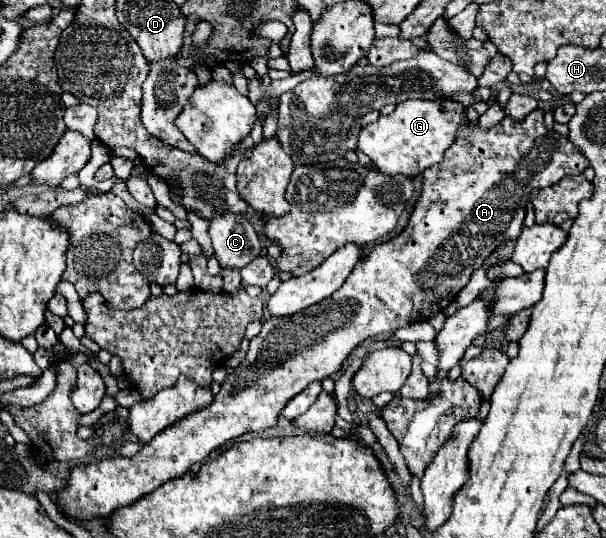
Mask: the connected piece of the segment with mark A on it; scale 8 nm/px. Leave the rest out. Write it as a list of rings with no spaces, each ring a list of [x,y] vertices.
[[[542,110],[530,112],[524,122],[516,122],[506,116],[488,132],[480,130],[478,126],[464,126],[464,132],[460,132],[456,144],[448,148],[444,160],[424,172],[424,188],[410,222],[400,236],[378,244],[370,254],[366,254],[354,266],[346,282],[328,300],[322,300],[304,312],[296,312],[296,316],[270,316],[264,322],[262,332],[250,340],[250,350],[246,352],[244,360],[222,382],[222,390],[214,396],[208,410],[204,408],[192,416],[186,416],[180,420],[180,424],[172,424],[172,428],[160,432],[152,444],[142,446],[134,458],[104,458],[76,466],[66,488],[58,492],[62,512],[72,520],[90,520],[96,516],[106,518],[116,508],[140,500],[164,482],[184,476],[194,464],[202,462],[228,440],[276,426],[282,408],[298,392],[316,380],[336,374],[350,352],[364,340],[382,332],[394,332],[410,322],[428,320],[430,316],[442,312],[456,298],[460,288],[464,288],[472,270],[482,266],[484,258],[488,258],[494,248],[508,238],[516,240],[524,224],[526,200],[532,190],[552,186],[562,176],[580,174],[584,168],[588,168],[588,162],[584,162],[584,156],[574,148],[574,144],[568,138],[544,128]]]

